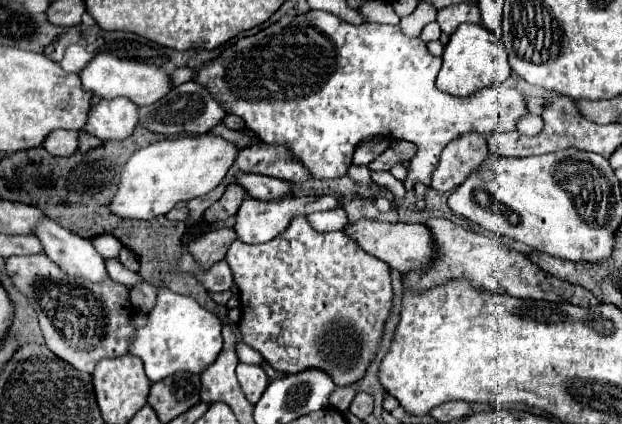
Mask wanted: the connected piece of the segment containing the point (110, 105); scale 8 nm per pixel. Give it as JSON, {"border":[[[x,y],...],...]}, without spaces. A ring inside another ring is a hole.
{"border":[[[114,98],[92,106],[84,130],[100,140],[124,140],[134,132],[136,124],[138,106],[128,98]]]}

